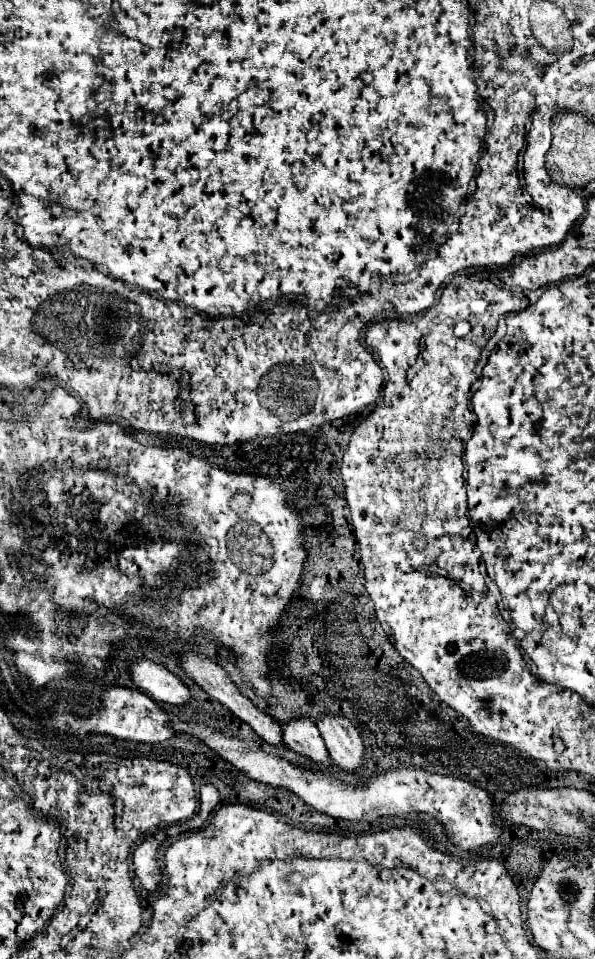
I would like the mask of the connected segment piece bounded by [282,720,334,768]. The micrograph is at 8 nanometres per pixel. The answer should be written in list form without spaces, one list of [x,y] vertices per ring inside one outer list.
[[[294,720],[292,724],[282,724],[282,734],[286,746],[296,754],[310,758],[314,764],[324,768],[330,768],[334,764],[316,724],[310,720]]]

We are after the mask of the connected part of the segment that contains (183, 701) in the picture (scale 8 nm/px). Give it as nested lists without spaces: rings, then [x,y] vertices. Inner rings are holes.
[[[138,660],[130,666],[130,676],[138,688],[142,688],[148,696],[156,702],[172,704],[172,706],[186,706],[192,700],[188,686],[168,672],[162,664],[152,660]]]

